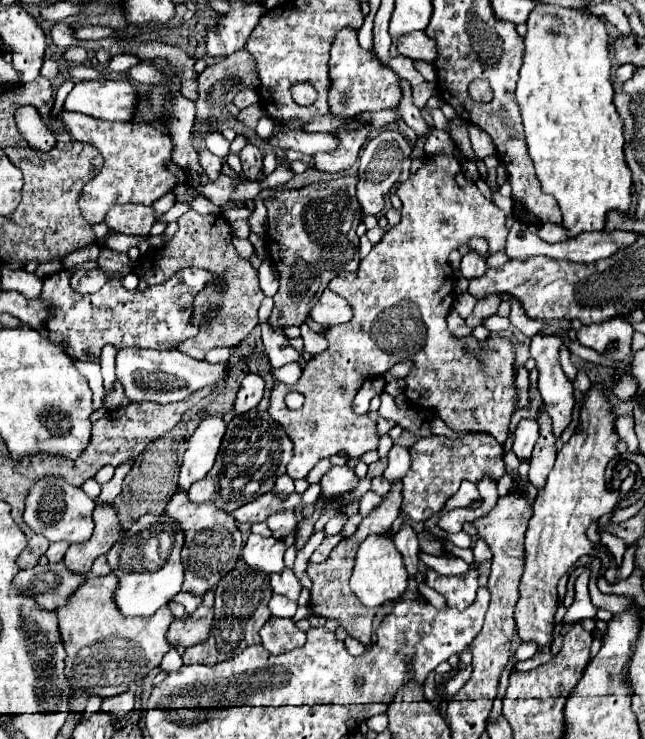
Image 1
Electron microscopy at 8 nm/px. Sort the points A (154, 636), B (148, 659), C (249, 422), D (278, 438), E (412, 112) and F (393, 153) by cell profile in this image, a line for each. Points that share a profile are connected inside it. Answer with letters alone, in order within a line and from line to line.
A B
C D
E
F

